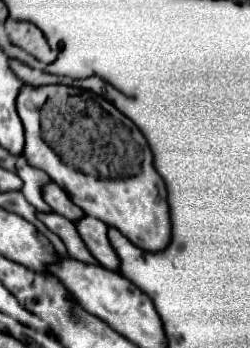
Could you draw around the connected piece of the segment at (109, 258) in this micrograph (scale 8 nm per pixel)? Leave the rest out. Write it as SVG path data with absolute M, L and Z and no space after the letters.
M83 217L81 221L75 223L81 239L85 241L87 249L93 253L99 263L111 271L119 271L119 259L115 255L115 249L111 247L107 239L107 225L103 225L99 219L93 217Z

